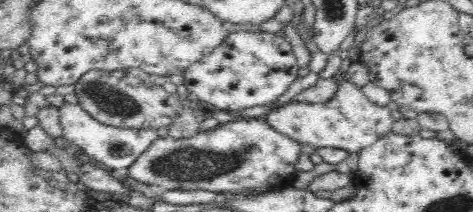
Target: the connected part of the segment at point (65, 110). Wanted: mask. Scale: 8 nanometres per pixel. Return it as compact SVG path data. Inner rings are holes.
M65 103L58 108L58 113L66 140L81 148L88 157L94 159L95 164L106 169L130 168L159 139L156 129L128 129L100 123L79 103Z

